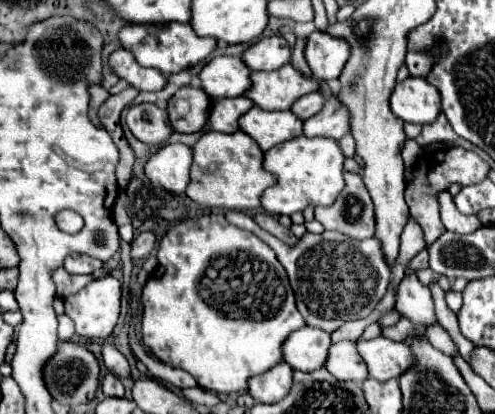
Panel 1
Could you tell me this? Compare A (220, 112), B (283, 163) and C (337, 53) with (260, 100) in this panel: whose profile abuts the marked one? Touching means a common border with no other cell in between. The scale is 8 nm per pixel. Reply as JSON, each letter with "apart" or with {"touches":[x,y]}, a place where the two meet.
{"A":{"touches":[250,99]},"B":"apart","C":{"touches":[317,79]}}

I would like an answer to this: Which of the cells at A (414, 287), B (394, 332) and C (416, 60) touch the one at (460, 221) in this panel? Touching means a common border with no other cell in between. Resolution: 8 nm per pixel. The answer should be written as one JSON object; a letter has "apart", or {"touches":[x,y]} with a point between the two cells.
{"A":"apart","B":"apart","C":"apart"}

